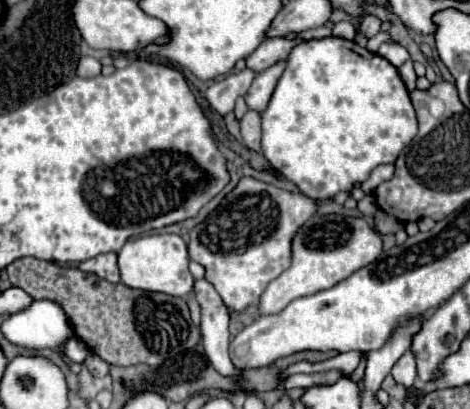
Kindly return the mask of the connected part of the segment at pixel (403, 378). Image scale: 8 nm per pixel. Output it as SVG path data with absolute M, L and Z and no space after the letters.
M406 351L398 361L396 365L392 367L392 377L396 379L396 383L404 385L404 387L410 387L416 383L416 363L414 363L414 355L412 351Z

